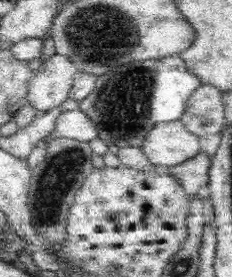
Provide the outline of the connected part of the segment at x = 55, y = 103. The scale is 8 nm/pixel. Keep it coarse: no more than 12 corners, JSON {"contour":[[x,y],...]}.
{"contour":[[54,54],[27,84],[25,101],[37,113],[69,96],[77,68]]}

